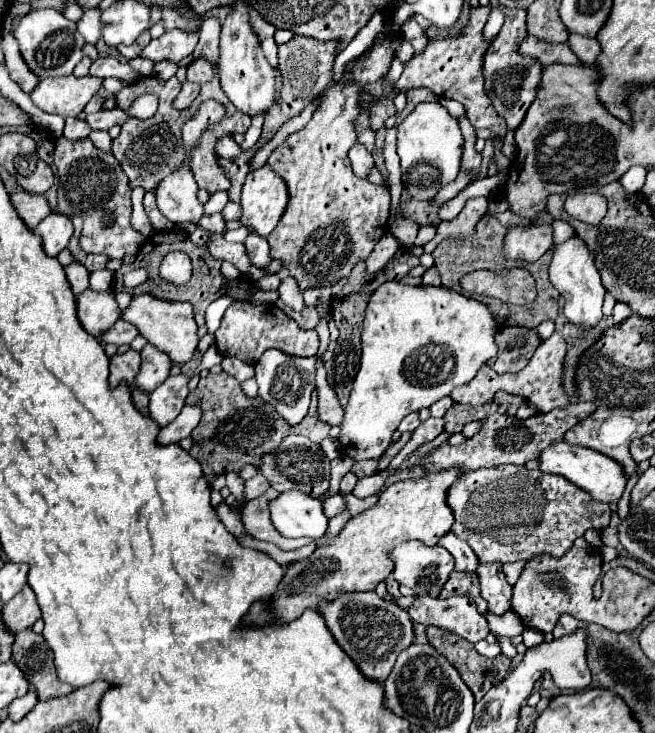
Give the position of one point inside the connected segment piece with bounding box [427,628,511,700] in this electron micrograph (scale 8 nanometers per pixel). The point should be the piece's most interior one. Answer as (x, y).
(461, 655)

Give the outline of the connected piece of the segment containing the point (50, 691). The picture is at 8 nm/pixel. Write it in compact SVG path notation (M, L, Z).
M31 628L15 634L13 662L21 668L25 678L29 678L29 682L37 688L37 698L41 702L61 694L69 694L73 690L57 678L53 652L49 650L45 638L41 634L35 634Z

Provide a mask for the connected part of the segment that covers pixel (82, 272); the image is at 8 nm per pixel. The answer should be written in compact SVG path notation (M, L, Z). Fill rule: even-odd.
M73 262L73 264L65 266L65 274L67 274L67 280L71 284L73 294L81 294L83 290L89 288L89 272L83 264Z

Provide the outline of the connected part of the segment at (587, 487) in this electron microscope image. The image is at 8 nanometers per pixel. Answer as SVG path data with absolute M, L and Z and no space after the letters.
M557 442L557 444L547 446L545 450L541 450L537 460L539 460L541 472L559 474L559 476L567 478L569 482L577 484L579 488L589 492L599 502L617 504L621 494L623 494L623 490L625 490L625 484L627 484L625 472L615 460L603 456L601 452L585 448L585 446L577 446L577 444L569 444L569 442Z

